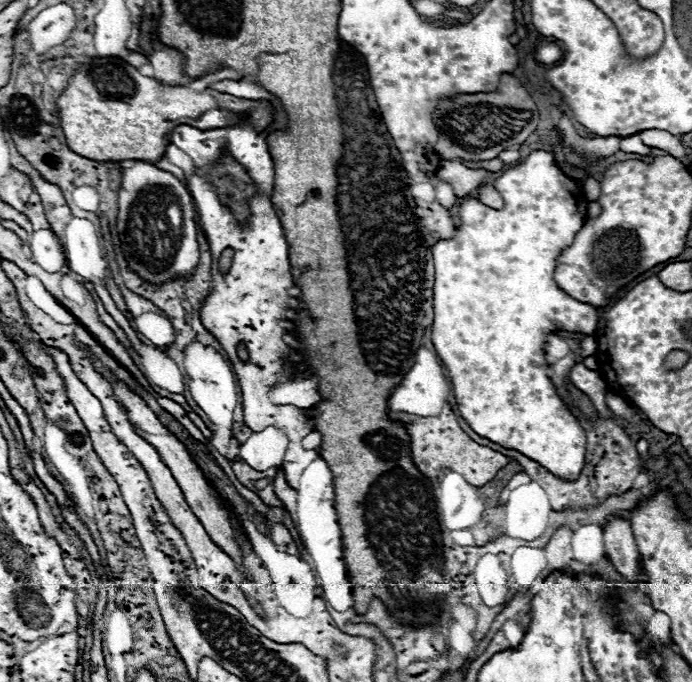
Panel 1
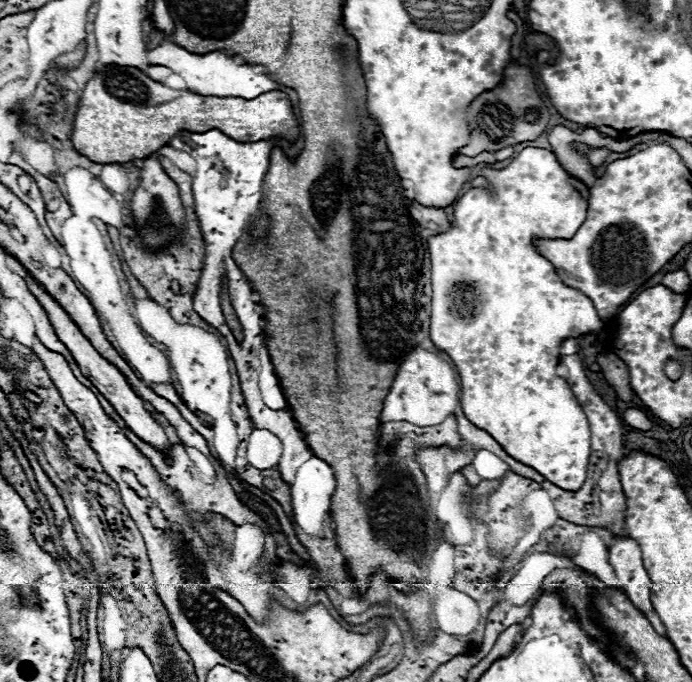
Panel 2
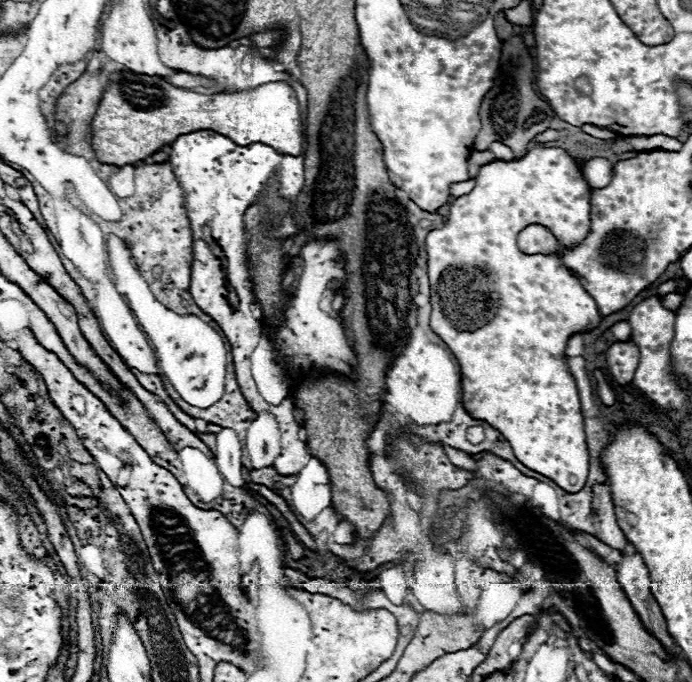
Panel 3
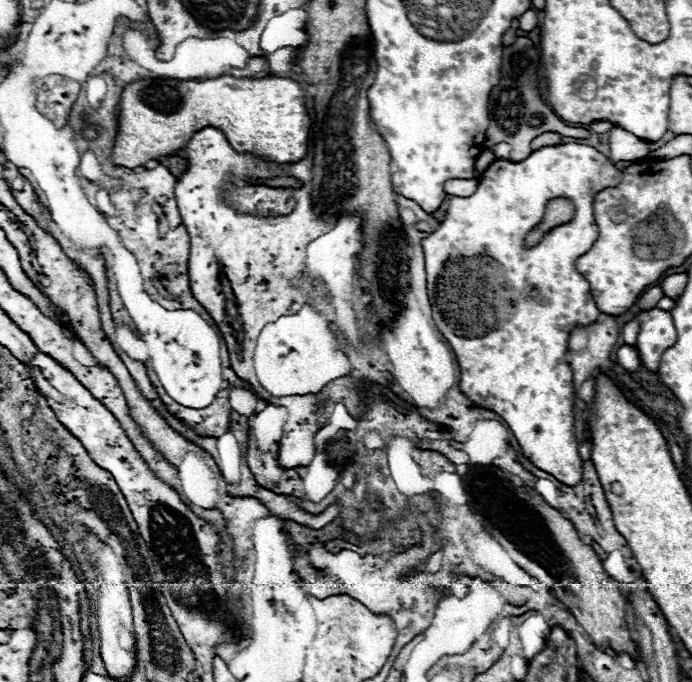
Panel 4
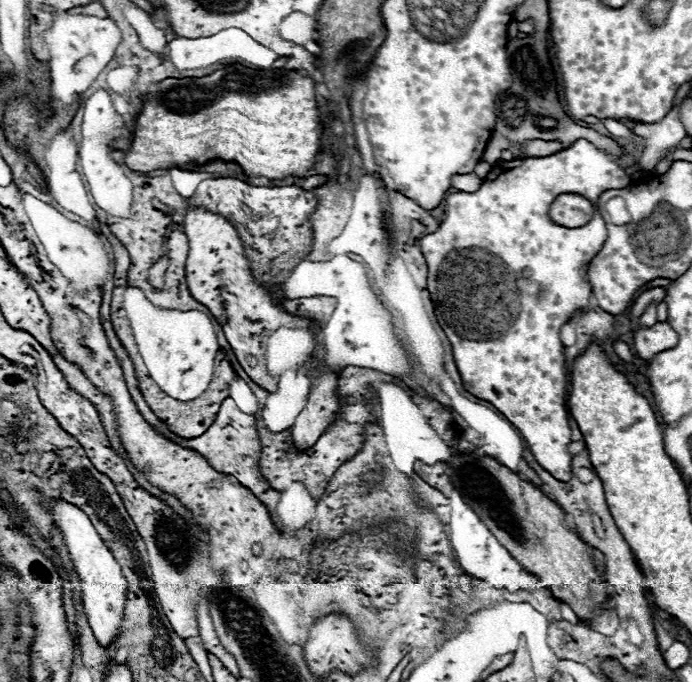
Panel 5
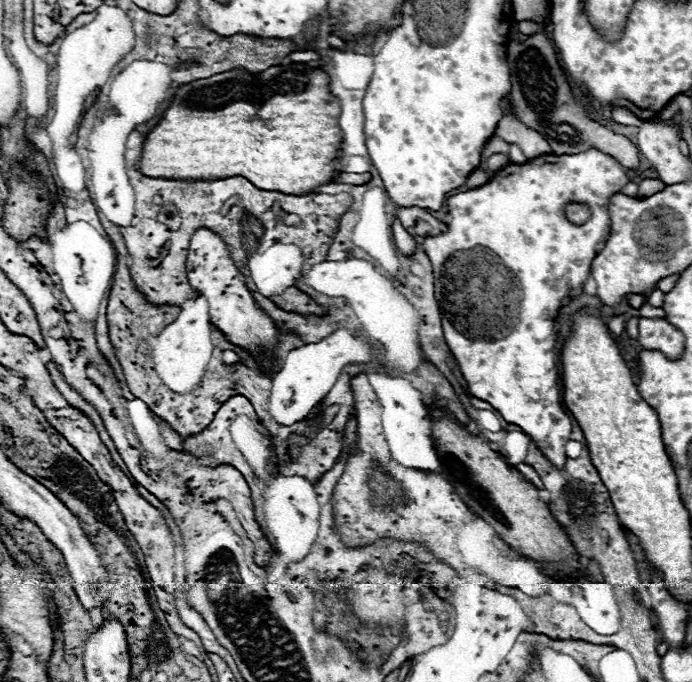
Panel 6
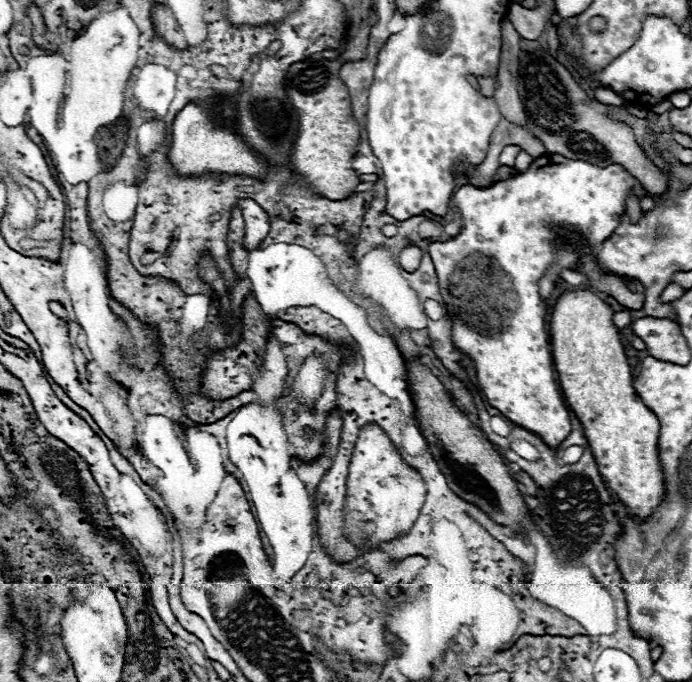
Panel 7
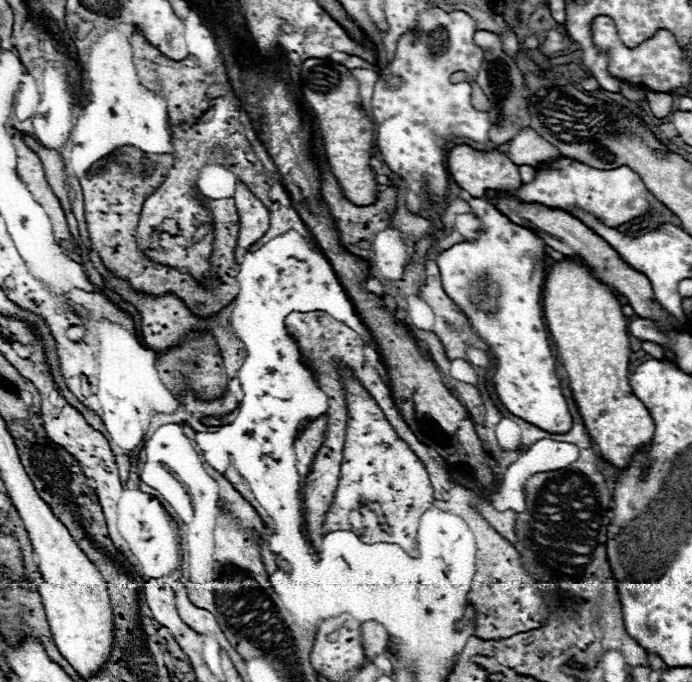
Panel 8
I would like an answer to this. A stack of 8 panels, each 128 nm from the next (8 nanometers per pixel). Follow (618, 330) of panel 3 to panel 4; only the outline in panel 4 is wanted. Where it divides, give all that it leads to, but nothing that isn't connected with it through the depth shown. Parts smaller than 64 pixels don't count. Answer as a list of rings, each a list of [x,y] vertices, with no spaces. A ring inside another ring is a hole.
[[[634,318],[634,320],[630,320],[630,322],[622,328],[622,338],[624,338],[624,342],[626,342],[626,344],[634,344],[638,332],[640,332],[640,322],[638,322],[638,318]]]

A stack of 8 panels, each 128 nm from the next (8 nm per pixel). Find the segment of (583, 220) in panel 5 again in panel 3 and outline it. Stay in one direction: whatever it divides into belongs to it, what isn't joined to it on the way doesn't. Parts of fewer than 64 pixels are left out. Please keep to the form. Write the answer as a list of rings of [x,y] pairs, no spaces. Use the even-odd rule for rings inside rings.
[[[530,224],[518,234],[518,248],[524,254],[548,254],[558,248],[558,242],[548,228]]]

